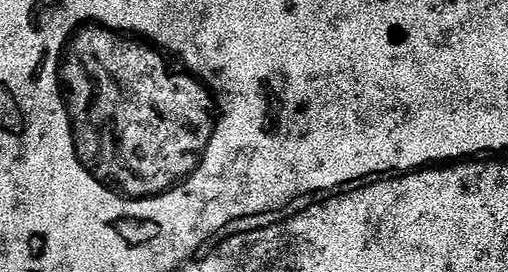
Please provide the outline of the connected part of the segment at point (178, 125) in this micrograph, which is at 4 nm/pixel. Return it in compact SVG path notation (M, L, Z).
M80 18L72 30L68 30L68 38L64 38L64 46L60 46L60 54L56 54L56 94L60 94L60 106L64 106L64 118L68 118L68 138L72 138L72 154L76 154L76 166L100 186L100 190L108 190L112 198L120 198L120 202L156 202L156 198L168 198L168 194L176 194L176 190L184 190L200 170L204 170L204 162L208 162L208 150L212 150L212 142L216 142L216 134L220 134L220 126L224 126L224 94L200 74L200 70L192 70L188 66L188 58L180 54L180 50L172 50L172 46L164 46L160 38L152 38L152 34L144 34L144 30L128 30L128 26L108 26L108 22L100 22L100 18Z

